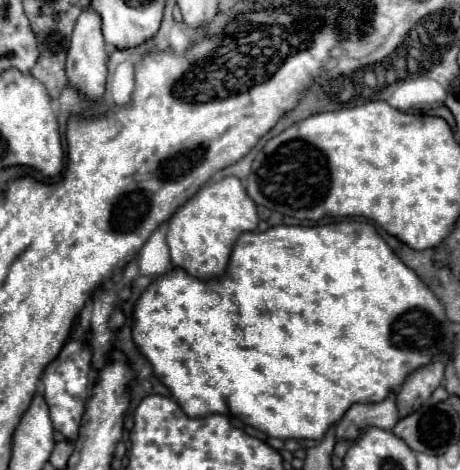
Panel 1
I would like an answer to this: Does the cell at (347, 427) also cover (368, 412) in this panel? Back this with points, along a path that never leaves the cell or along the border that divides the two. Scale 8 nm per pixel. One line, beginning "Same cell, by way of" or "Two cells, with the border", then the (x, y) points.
Same cell, by way of (353, 415)

